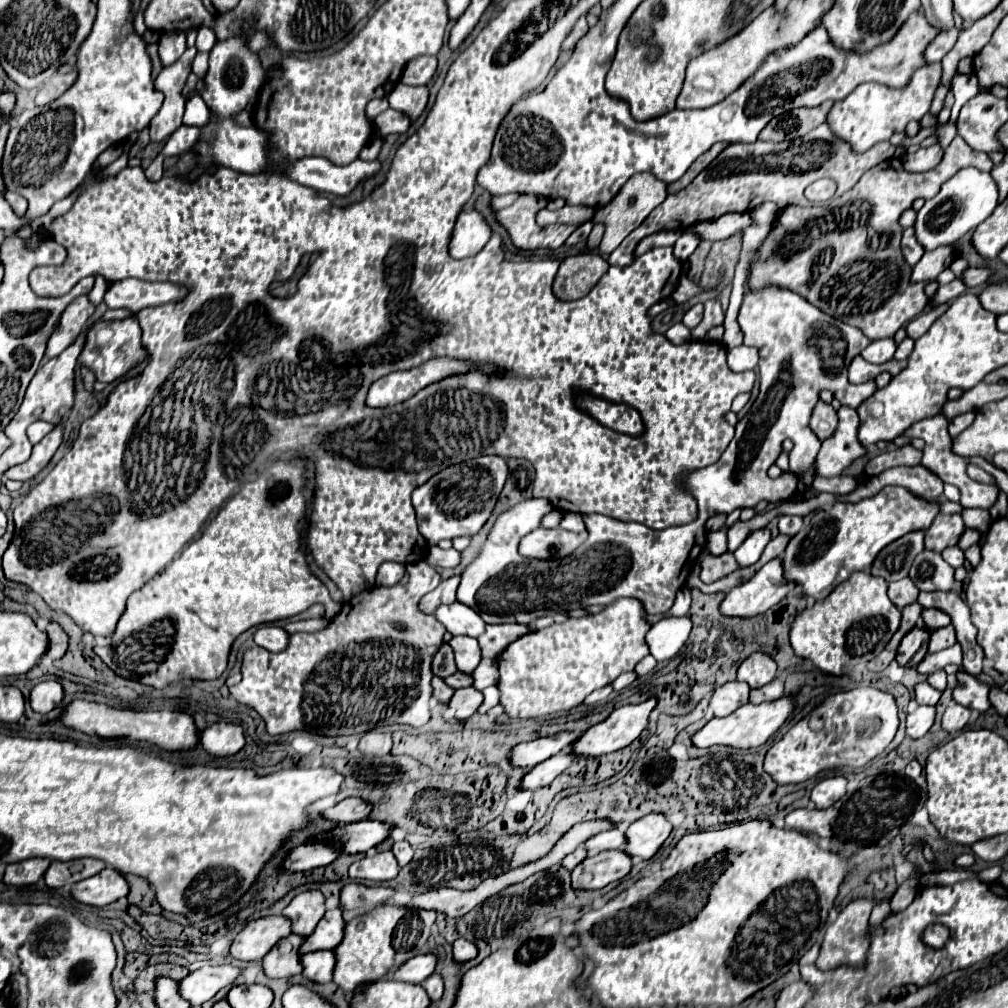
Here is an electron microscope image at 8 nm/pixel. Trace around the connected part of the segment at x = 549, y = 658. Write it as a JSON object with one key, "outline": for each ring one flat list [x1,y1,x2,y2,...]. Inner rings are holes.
{"outline":[[626,599,614,601,606,605,600,613,584,615,578,619,566,619,564,623,554,623,546,629,526,633,524,637,516,639,506,647,506,651,498,659,500,667,500,705,510,717,528,719,528,717,544,717,558,711,568,711,576,705,580,705,592,691,612,683,618,675,626,671,634,671,636,663,642,661,646,655,650,655,650,649,646,645,646,633,650,631,646,607,638,599]]}

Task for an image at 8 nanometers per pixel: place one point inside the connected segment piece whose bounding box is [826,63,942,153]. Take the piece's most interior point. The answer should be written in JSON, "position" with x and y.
{"position":[872,113]}

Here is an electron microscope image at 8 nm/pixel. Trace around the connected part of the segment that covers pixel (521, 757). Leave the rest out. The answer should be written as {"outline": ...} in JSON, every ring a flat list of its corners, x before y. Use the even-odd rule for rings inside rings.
{"outline":[[556,733,550,737,520,743,516,747,512,747,512,751,508,753,508,761,512,767,522,767,522,769,534,767,534,765,546,761,548,757,556,755,564,747,568,747,572,741,576,741,576,737,578,735,574,735,574,733]]}

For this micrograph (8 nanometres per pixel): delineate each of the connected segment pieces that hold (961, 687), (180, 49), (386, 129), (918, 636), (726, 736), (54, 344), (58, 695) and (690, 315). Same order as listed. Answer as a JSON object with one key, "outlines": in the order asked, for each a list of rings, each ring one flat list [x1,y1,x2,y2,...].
{"outlines":[[[958,671,956,673,958,685,954,687,954,701,972,709,972,711,986,711,990,707,988,703,988,693,990,693,990,685,982,683,978,677]],[[164,33,158,41,158,55,162,65,174,63,182,53,186,51,186,39,182,39,178,33]],[[386,109,374,119,374,127,380,135,388,133,404,133,410,127,410,117,398,113,396,109]],[[924,625,914,627,902,639,902,643,898,647,898,655,896,655,898,665,902,665,902,667,916,667,922,661,922,657,926,655,928,637,930,637,930,631]],[[782,695,776,701,766,701,762,705,752,705,746,703,740,709,736,709,732,715,728,717,714,717,710,719,694,737,692,743,696,747,710,747,710,745,732,745,732,747,740,747,740,749,752,749,752,747,760,747,764,745,784,723,786,719,794,713,796,709,796,697,794,695]],[[78,297,74,299,62,313,60,323,56,327,56,331,52,333,50,341,47,342,44,359,54,359,58,357,66,347,70,347,78,333,82,333,82,329,88,325,90,315,94,313,94,305,88,301,88,297]],[[42,681,30,693,30,705,36,713,50,713,64,701,64,689,58,681]],[[698,303,698,305,694,305,694,307,690,307,688,311,686,311,686,315,684,315,684,319,682,319,682,323,686,325,686,327,696,327,698,323,700,323,700,319,702,319,702,303]]]}

